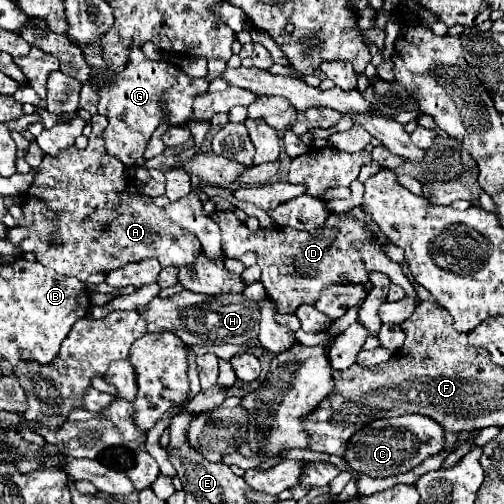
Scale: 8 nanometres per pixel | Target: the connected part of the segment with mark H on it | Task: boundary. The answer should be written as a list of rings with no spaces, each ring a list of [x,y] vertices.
[[[182,291],[172,297],[154,297],[146,311],[140,313],[146,321],[146,331],[172,331],[184,345],[224,345],[224,343],[248,343],[256,339],[256,327],[260,321],[258,303],[246,299],[242,293],[230,295],[202,295],[192,291]]]

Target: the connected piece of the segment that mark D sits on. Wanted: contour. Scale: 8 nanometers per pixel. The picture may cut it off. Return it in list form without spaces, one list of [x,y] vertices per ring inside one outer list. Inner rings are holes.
[[[220,213],[214,221],[222,229],[222,249],[226,257],[240,257],[246,251],[254,251],[258,255],[258,265],[262,269],[260,281],[264,283],[266,293],[276,301],[278,313],[294,313],[296,307],[304,303],[314,305],[328,283],[366,283],[368,271],[392,271],[392,279],[404,279],[404,285],[410,287],[402,267],[366,243],[370,235],[364,233],[352,215],[332,213],[316,231],[278,227],[274,231],[260,229],[252,233],[240,219],[236,219],[236,215],[228,213]],[[352,241],[362,241],[362,251],[358,251]]]

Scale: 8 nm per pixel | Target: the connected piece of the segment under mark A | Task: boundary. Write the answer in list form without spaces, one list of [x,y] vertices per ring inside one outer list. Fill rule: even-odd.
[[[102,115],[92,117],[92,135],[88,137],[88,147],[84,151],[76,147],[68,147],[60,155],[44,155],[38,175],[34,177],[32,187],[26,195],[26,205],[22,207],[24,219],[16,225],[28,227],[30,235],[20,243],[22,251],[36,253],[38,261],[60,275],[72,275],[80,281],[86,281],[92,273],[108,273],[112,269],[120,269],[124,263],[130,261],[144,261],[148,257],[154,257],[160,261],[162,267],[192,267],[196,265],[196,259],[202,251],[200,241],[190,231],[184,231],[182,227],[176,227],[174,223],[164,223],[164,211],[152,203],[144,203],[140,199],[120,199],[118,193],[124,191],[124,185],[128,179],[124,179],[126,165],[110,155],[104,145],[104,129],[108,127],[108,119]],[[58,225],[60,231],[52,245],[52,227]]]

